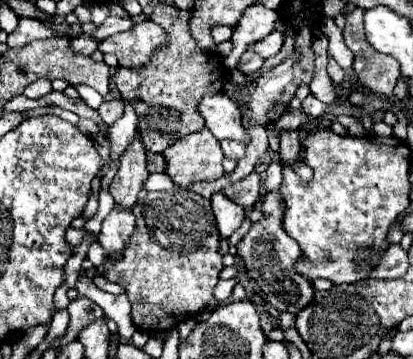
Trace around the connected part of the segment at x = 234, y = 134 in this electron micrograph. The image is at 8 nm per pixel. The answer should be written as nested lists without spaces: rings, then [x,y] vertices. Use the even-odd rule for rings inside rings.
[[[217,93],[215,97],[203,97],[203,101],[199,103],[199,113],[207,123],[207,129],[217,137],[217,141],[249,141],[249,135],[241,125],[241,111],[227,95]]]

